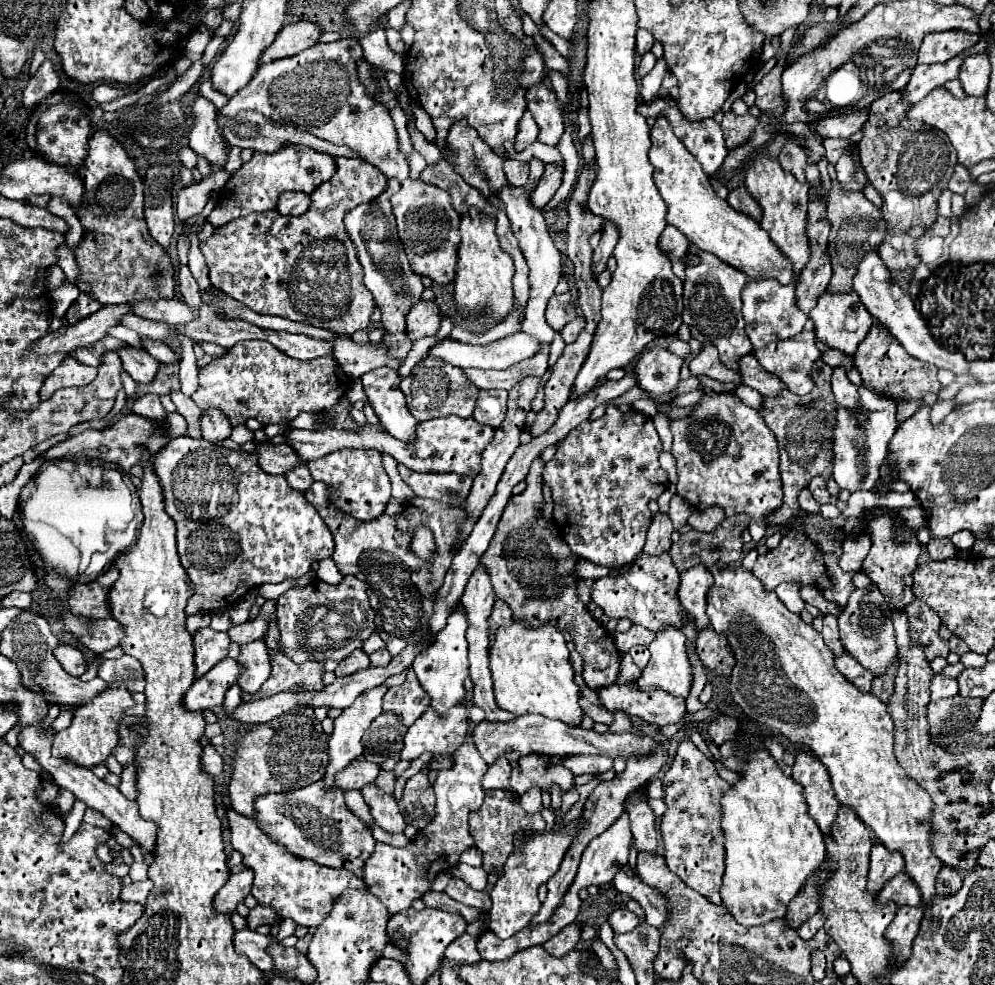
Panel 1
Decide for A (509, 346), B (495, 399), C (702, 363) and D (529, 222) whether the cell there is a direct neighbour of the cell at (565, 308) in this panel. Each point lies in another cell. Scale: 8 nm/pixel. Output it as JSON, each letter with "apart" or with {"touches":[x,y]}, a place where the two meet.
{"A":"apart","B":"apart","C":"apart","D":{"touches":[545,315]}}

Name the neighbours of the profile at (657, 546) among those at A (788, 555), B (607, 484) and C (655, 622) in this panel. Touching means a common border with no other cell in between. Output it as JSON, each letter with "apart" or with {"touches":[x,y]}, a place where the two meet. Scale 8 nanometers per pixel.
{"A":"apart","B":{"touches":[647,532]},"C":{"touches":[655,553]}}

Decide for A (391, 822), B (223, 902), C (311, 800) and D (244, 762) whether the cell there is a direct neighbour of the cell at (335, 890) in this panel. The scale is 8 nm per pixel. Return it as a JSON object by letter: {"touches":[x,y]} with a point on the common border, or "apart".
{"A":"apart","B":{"touches":[253,877]},"C":{"touches":[302,856]},"D":{"touches":[241,814]}}

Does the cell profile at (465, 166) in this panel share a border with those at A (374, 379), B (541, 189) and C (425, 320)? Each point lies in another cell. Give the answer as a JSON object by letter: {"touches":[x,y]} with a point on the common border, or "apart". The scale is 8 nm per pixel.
{"A":"apart","B":"apart","C":"apart"}

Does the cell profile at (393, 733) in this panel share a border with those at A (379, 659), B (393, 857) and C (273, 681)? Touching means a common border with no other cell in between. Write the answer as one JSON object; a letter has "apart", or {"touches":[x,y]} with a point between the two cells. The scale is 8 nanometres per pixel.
{"A":"apart","B":"apart","C":"apart"}

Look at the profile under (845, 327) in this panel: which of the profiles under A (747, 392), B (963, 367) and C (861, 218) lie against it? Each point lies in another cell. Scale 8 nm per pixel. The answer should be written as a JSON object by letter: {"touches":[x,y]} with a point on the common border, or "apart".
{"A":"apart","B":{"touches":[863,304]},"C":{"touches":[839,291]}}

